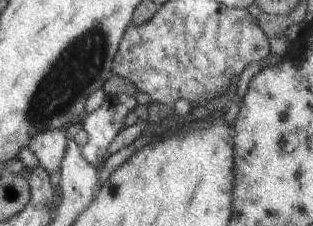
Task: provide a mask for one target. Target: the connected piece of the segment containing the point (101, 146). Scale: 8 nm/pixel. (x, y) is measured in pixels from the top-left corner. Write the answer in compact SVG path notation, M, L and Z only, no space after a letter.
M108 94L98 110L83 115L81 122L88 133L88 142L80 154L96 168L104 166L110 156L109 147L122 130L124 120L136 108L138 102L126 94Z

